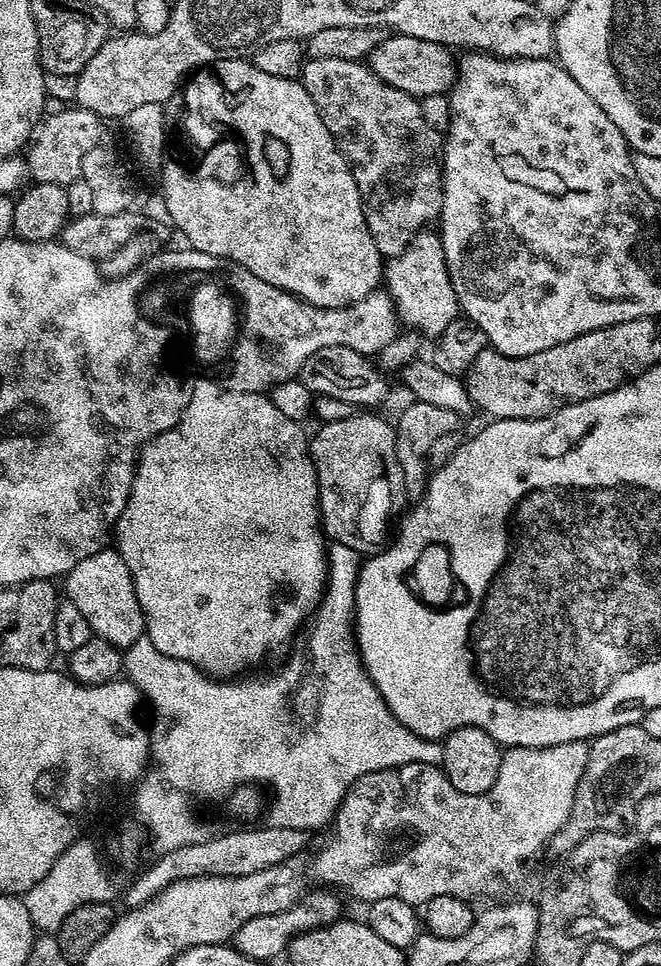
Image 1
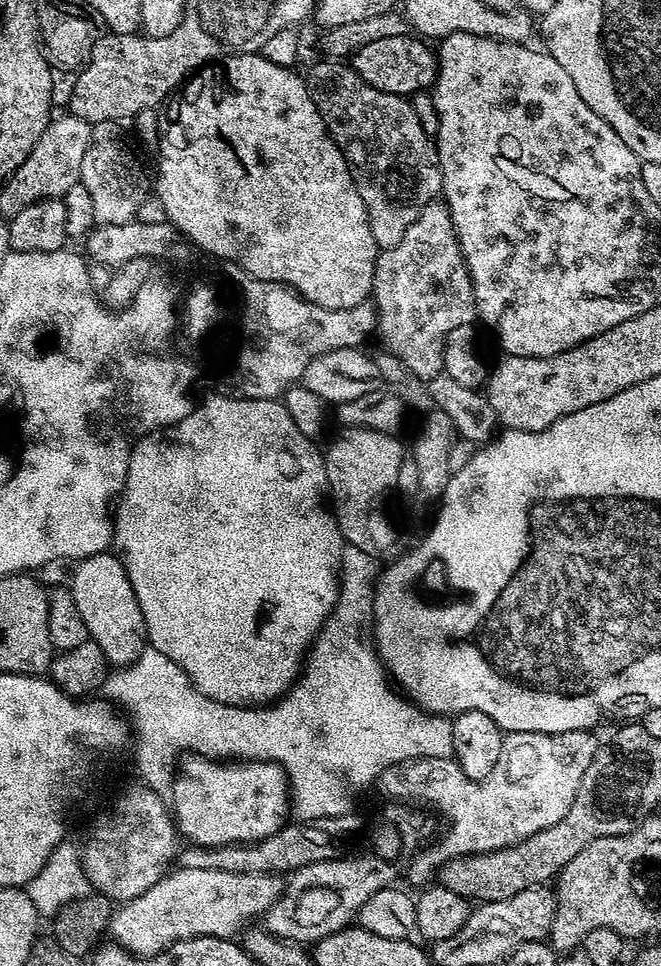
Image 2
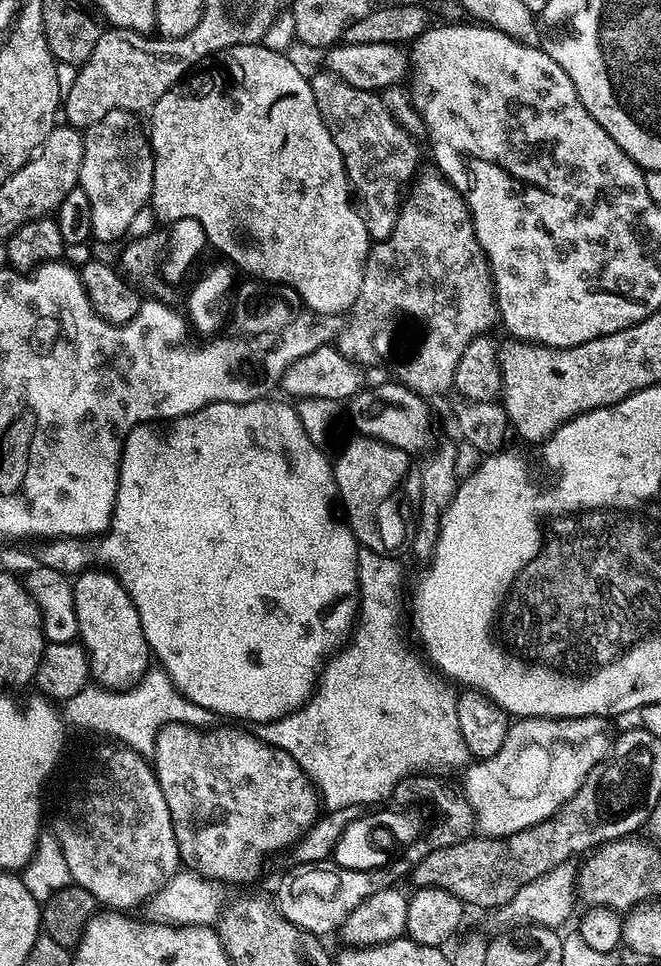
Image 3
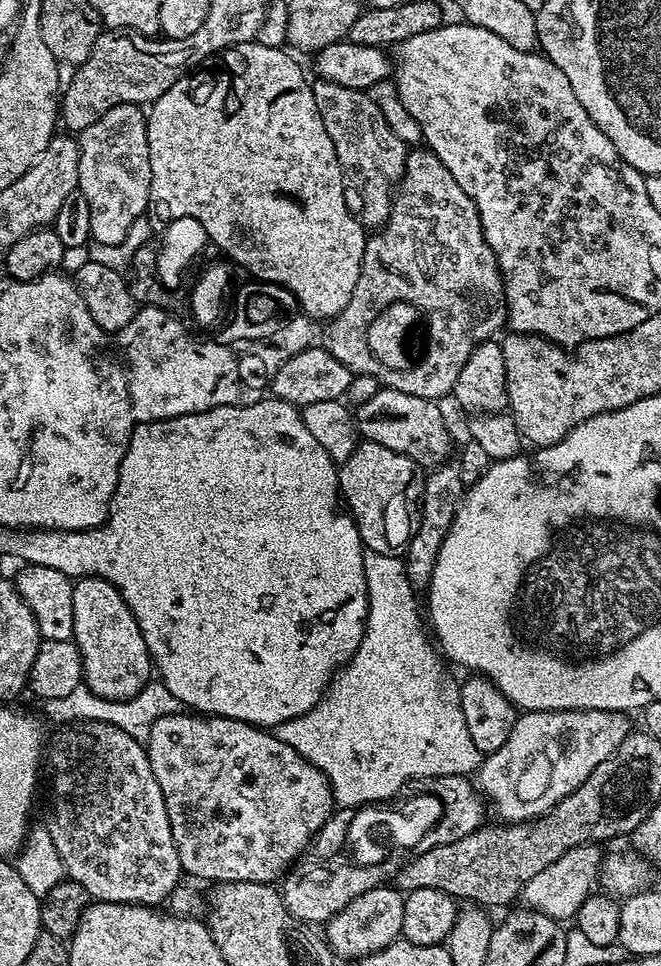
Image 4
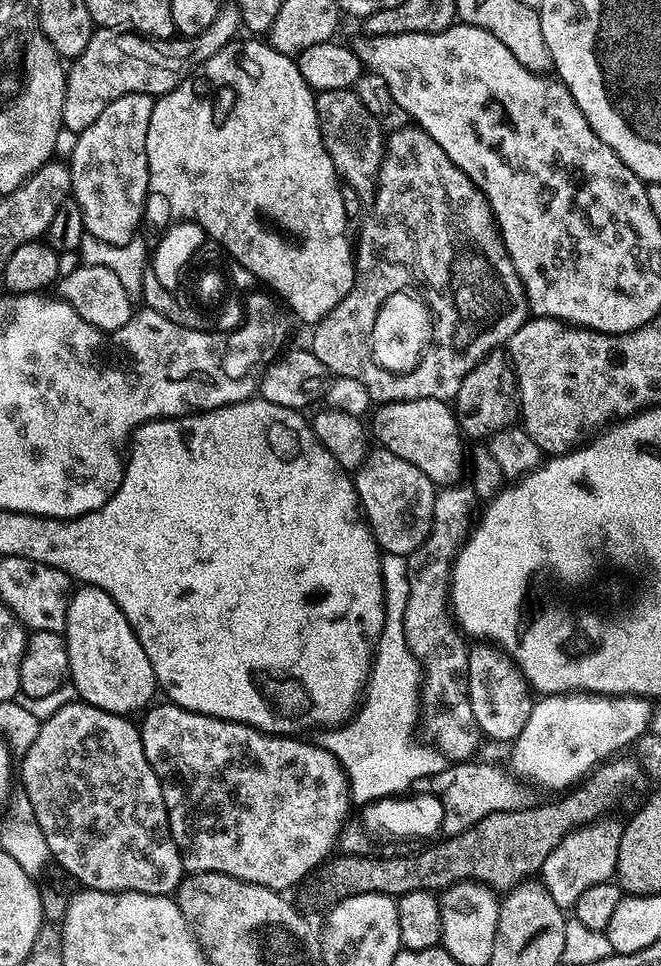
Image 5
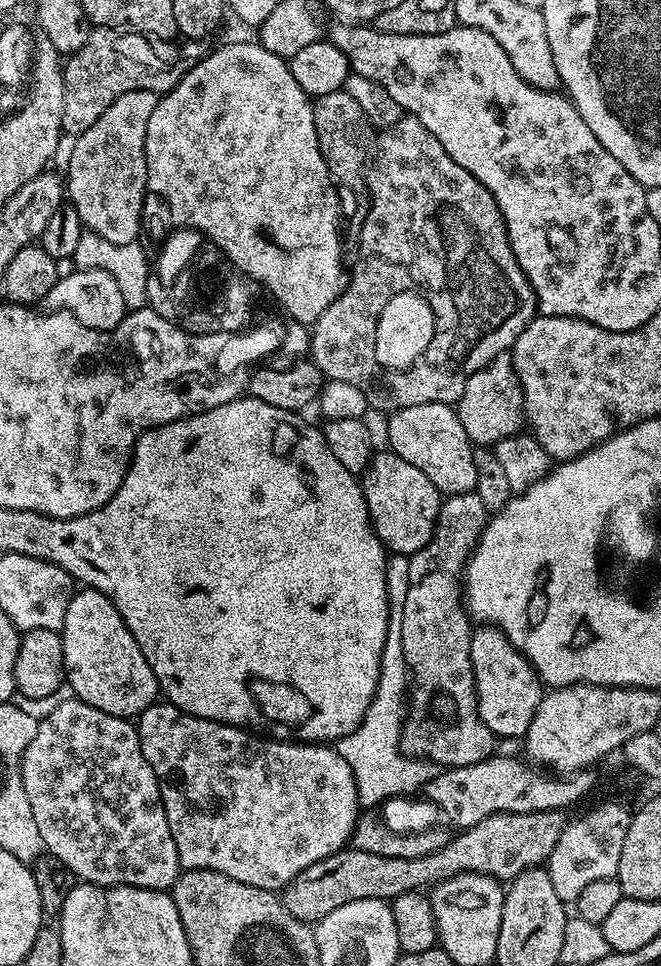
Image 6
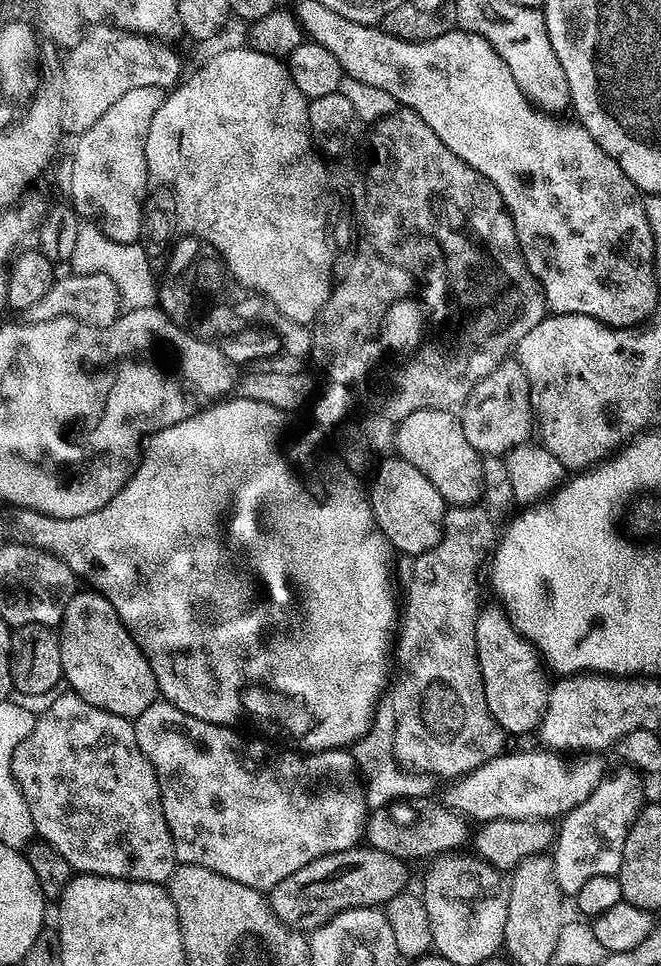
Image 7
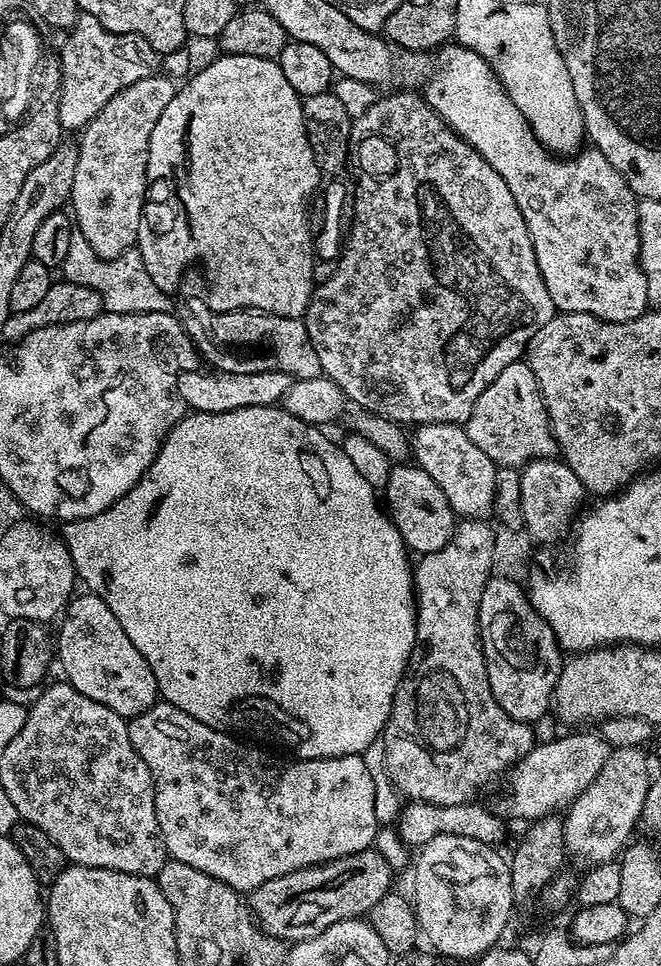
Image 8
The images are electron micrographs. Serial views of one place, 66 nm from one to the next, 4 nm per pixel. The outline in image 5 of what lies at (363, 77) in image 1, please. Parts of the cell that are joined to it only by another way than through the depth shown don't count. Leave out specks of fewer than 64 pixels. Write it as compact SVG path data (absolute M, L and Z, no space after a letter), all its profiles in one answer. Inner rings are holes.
M347 88L316 92L316 113L320 123L322 142L326 146L326 154L330 154L330 162L334 162L336 175L349 189L352 187L356 191L358 199L365 200L365 205L370 206L376 201L376 179L380 177L380 164L384 161L386 132L385 129L380 129L379 118L354 93L355 91Z

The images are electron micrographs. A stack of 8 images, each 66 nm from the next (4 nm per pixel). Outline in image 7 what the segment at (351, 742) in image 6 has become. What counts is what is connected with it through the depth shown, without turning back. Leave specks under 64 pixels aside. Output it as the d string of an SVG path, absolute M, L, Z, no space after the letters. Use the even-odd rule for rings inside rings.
M380 706L376 709L376 717L372 719L372 724L368 728L368 732L361 740L356 741L354 745L354 755L356 758L356 766L360 770L360 775L364 781L365 795L369 809L384 810L395 804L397 801L407 801L410 796L424 796L420 798L428 798L432 791L435 790L437 781L433 777L423 774L409 774L405 769L401 768L396 762L394 754L394 730L396 729L396 716L387 707Z

